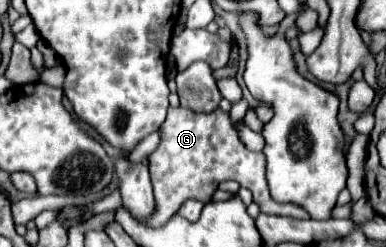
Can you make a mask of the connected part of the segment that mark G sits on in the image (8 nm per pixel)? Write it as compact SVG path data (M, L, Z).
M169 108L167 120L161 126L161 144L149 156L149 174L155 190L157 210L149 218L149 226L163 226L179 206L189 200L209 202L211 194L217 190L219 182L235 180L243 188L249 188L253 202L259 204L265 214L285 214L293 218L309 218L307 210L301 210L297 204L279 204L269 196L265 180L265 156L261 152L251 152L241 142L237 128L231 122L229 112L217 108L215 112L193 112L189 108Z

